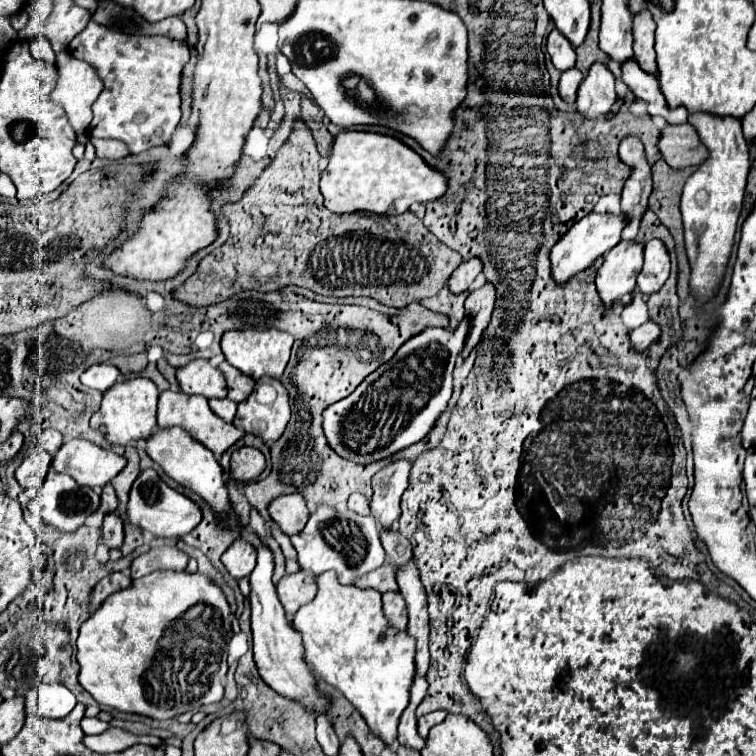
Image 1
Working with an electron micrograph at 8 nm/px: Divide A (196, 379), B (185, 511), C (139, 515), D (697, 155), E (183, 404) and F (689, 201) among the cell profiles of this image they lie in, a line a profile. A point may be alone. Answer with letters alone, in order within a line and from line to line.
A
B C
D
E
F

